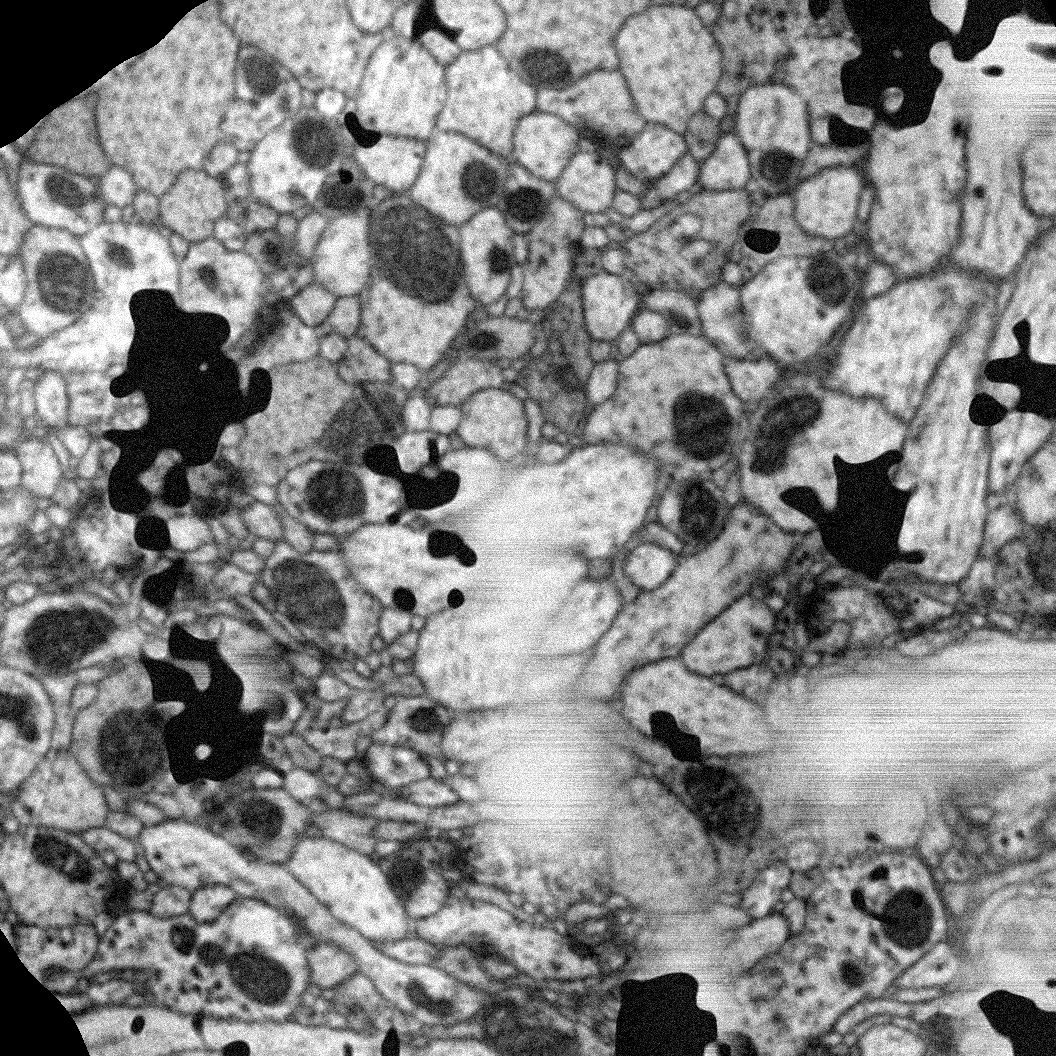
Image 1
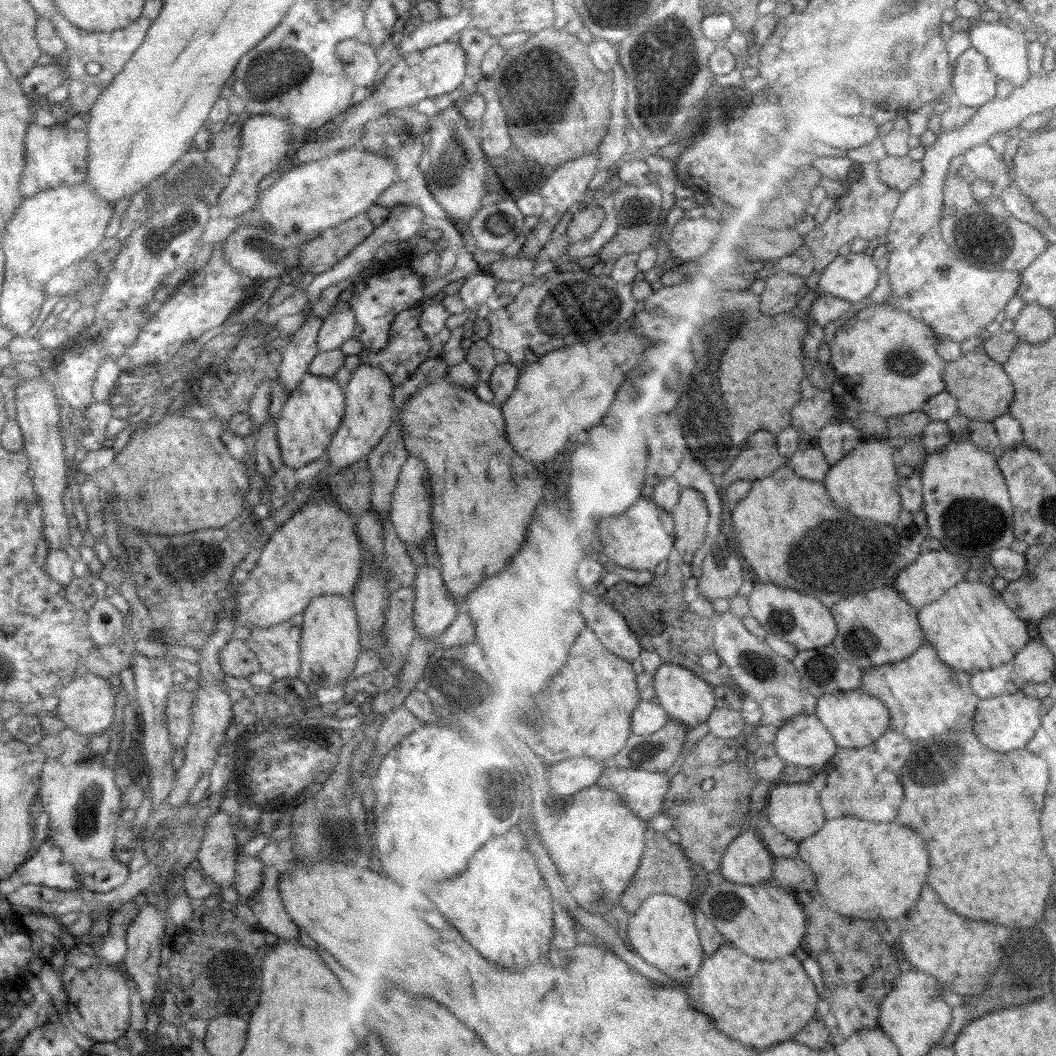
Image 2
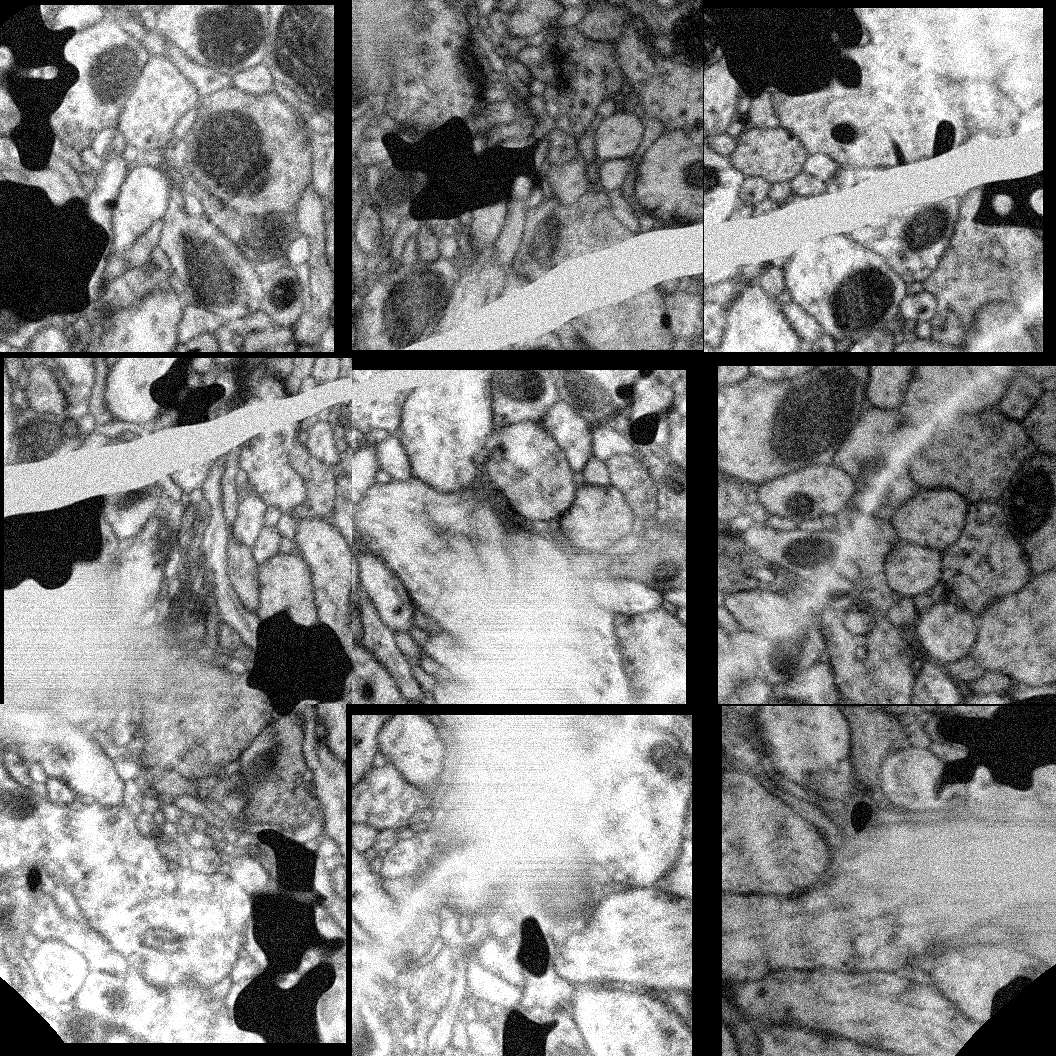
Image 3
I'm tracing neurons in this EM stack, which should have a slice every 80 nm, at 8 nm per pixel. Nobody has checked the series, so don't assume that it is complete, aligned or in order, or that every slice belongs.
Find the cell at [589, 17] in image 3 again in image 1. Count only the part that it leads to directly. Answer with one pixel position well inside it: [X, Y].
[52, 404]

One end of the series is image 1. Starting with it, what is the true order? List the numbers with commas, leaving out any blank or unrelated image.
1, 2, 3

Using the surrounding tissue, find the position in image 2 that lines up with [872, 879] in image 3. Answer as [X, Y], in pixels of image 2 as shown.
[567, 989]

